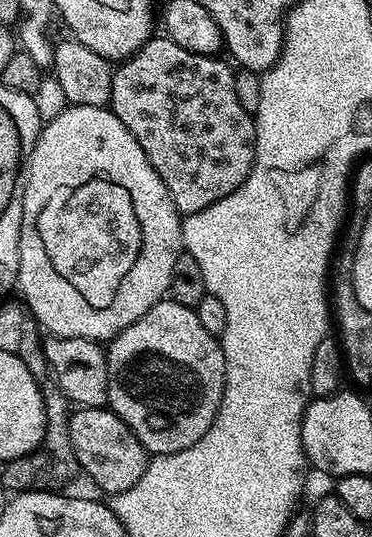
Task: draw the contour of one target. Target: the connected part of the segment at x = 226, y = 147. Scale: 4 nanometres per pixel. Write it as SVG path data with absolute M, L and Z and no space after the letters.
M155 35L113 72L113 87L111 88L109 108L111 112L117 115L117 119L121 119L121 123L125 123L129 135L133 135L133 139L137 139L137 143L141 143L141 151L145 151L149 163L153 163L157 175L161 175L173 203L179 209L180 214L183 215L200 213L205 207L217 203L217 199L225 199L225 195L237 191L237 187L241 187L241 183L245 183L245 179L255 162L255 118L245 111L245 107L241 107L241 103L237 103L236 70L226 60L223 62L221 58L222 56L219 55L201 55L193 51L185 51L185 47L177 47L177 43L173 43L171 37Z

